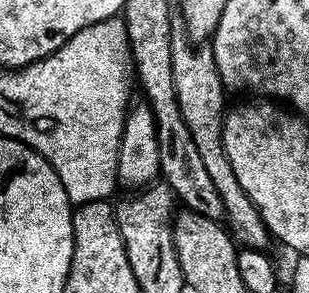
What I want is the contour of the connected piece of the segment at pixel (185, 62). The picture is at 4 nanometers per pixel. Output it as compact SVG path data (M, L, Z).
M180 19L172 22L172 66L174 67L174 91L178 95L178 107L182 111L182 119L186 119L186 127L190 127L190 135L194 135L194 143L198 146L198 155L202 155L202 164L210 171L210 179L214 179L214 187L218 187L218 195L222 195L224 216L231 232L245 246L253 249L264 249L270 234L264 220L254 203L242 191L238 179L234 175L234 167L224 150L224 134L222 122L226 116L224 97L226 90L218 75L218 67L214 63L211 48L197 47L185 32L185 22Z

